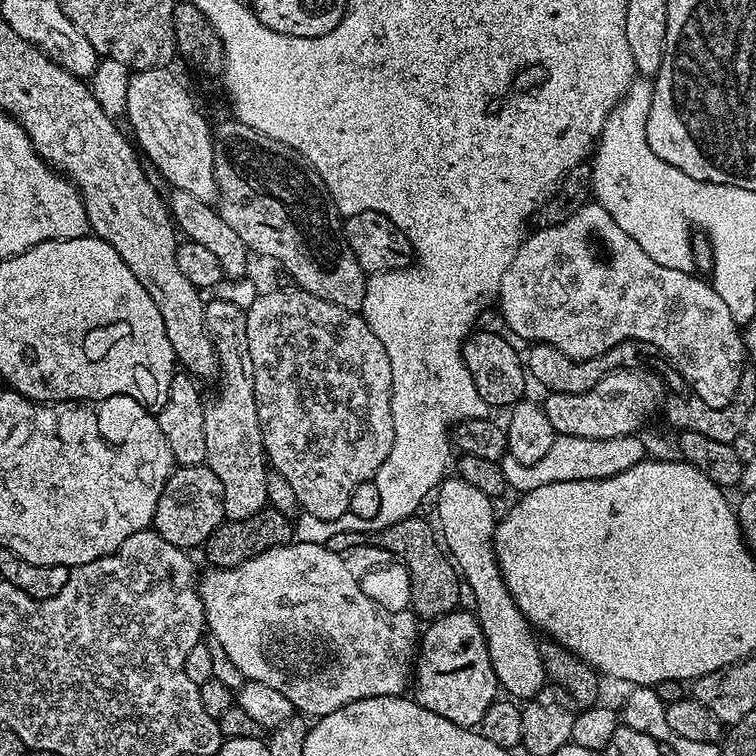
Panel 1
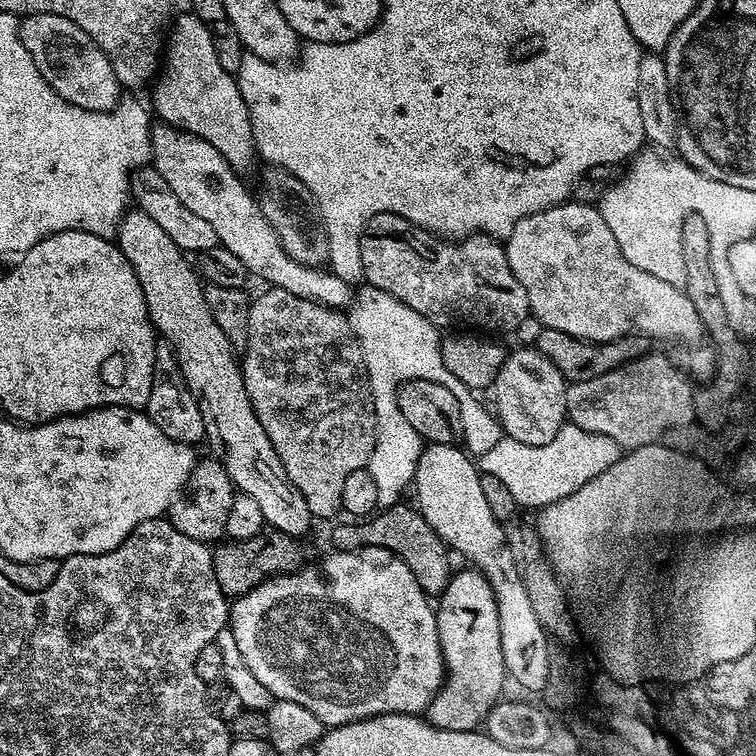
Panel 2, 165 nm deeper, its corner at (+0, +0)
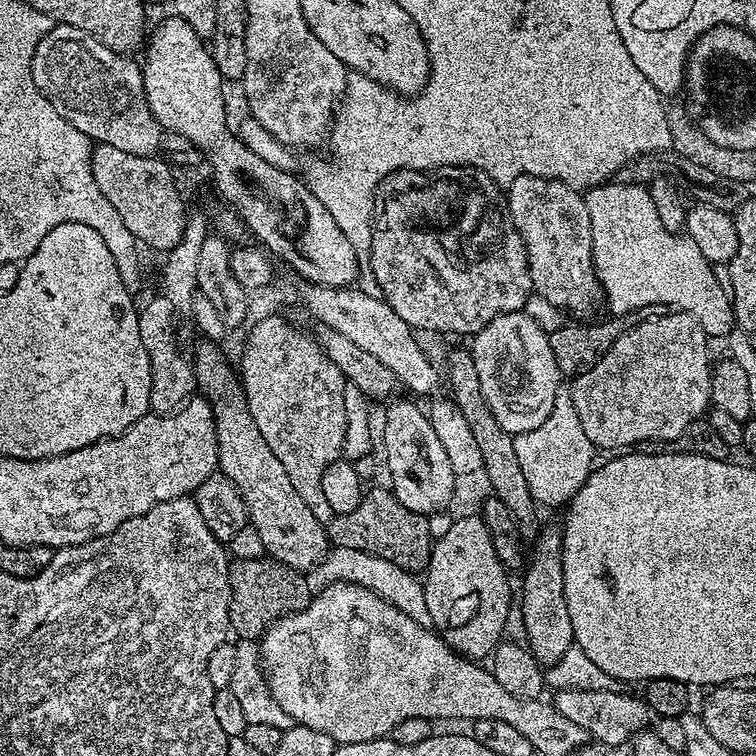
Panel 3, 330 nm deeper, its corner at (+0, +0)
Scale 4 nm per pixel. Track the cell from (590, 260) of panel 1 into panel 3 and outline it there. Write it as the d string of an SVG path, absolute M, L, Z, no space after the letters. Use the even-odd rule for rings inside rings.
M519 176L514 178L514 182L507 185L506 195L508 197L508 209L510 210L510 218L514 222L514 226L518 230L518 234L522 238L522 242L526 246L526 254L528 255L528 265L530 266L530 278L535 295L540 299L550 302L555 308L559 308L565 314L571 312L588 312L596 303L601 303L602 289L600 279L596 277L596 264L592 260L592 235L590 234L590 210L586 210L586 202L583 195L577 189L566 186L557 180L543 180L537 176Z

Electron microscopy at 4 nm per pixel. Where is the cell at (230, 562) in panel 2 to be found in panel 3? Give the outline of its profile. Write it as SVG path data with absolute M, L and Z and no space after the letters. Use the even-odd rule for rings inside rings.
M267 555L245 560L233 559L228 570L228 581L232 596L228 599L228 626L239 639L256 640L267 632L271 624L282 616L302 610L313 598L313 589L308 589L309 577L303 572L294 570L282 562L269 558Z

